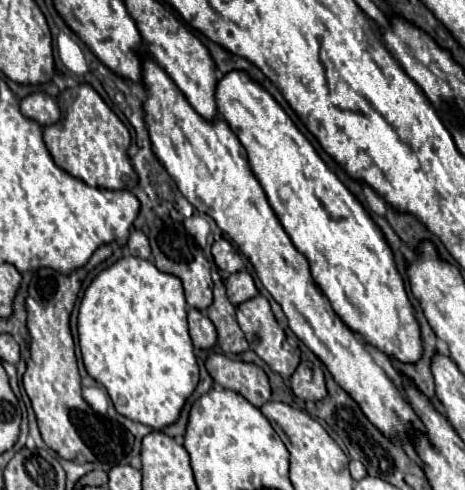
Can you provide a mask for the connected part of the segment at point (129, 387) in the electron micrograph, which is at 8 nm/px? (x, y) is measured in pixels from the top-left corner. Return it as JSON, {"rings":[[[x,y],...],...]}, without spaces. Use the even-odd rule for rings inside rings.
{"rings":[[[124,257],[104,269],[86,289],[80,303],[80,351],[88,375],[92,375],[100,385],[106,387],[120,415],[148,425],[154,431],[160,431],[178,421],[186,399],[198,385],[200,373],[188,335],[186,311],[188,305],[184,299],[182,281],[174,275],[158,271],[154,263],[138,257]]]}

